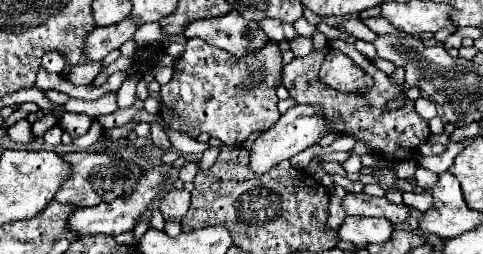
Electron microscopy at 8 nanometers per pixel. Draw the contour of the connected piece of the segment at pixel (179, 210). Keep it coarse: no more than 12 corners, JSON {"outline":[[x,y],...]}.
{"outline":[[170,190],[158,204],[164,218],[184,218],[188,190]]}

